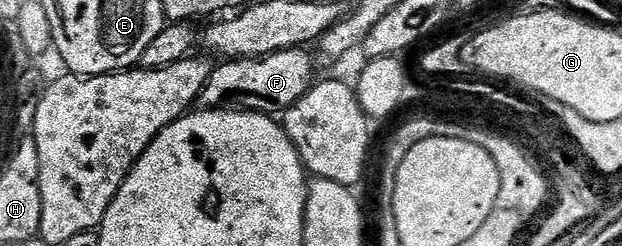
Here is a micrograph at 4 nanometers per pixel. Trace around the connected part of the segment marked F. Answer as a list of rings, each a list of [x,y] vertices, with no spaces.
[[[295,47],[261,55],[259,59],[229,59],[221,62],[221,67],[220,64],[213,66],[200,94],[199,106],[204,109],[239,109],[261,113],[286,112],[313,87],[317,78],[310,52]]]

